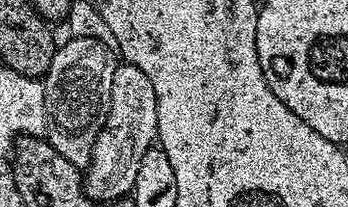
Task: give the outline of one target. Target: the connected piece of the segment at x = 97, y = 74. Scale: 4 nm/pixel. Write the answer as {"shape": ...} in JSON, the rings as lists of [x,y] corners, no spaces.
{"shape":[[[69,36],[58,45],[51,60],[51,68],[43,76],[45,107],[49,123],[44,137],[59,152],[79,168],[88,167],[95,140],[105,126],[111,108],[111,84],[115,76],[114,51],[108,50],[99,40]]]}

